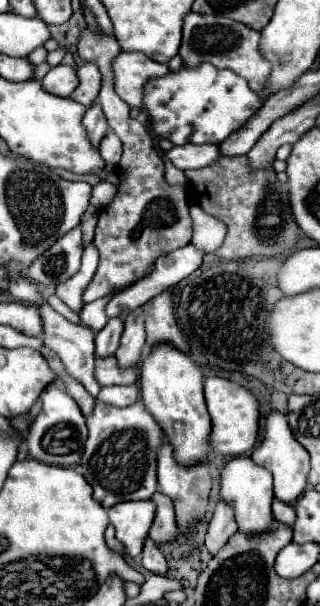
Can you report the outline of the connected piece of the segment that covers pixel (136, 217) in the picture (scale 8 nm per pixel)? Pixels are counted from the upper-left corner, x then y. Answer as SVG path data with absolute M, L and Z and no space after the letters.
M86 27L76 43L78 55L98 65L102 73L102 87L98 93L98 103L104 109L104 115L108 119L110 129L120 137L122 141L122 161L116 169L120 177L118 193L114 201L100 211L100 219L96 225L96 237L94 245L100 253L100 263L96 269L96 275L84 289L82 301L92 303L112 291L122 291L130 287L130 283L144 277L146 269L160 257L166 255L180 245L188 245L192 239L192 219L188 211L186 201L186 189L182 185L166 185L164 179L164 161L156 153L152 135L148 127L130 117L130 107L114 93L112 75L110 75L110 61L120 51L120 45L114 35L106 35L102 29Z

